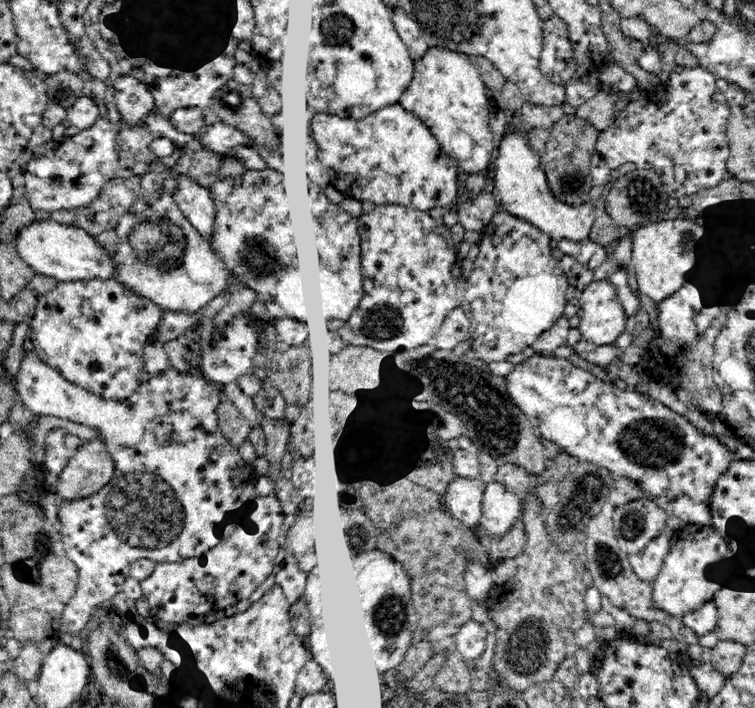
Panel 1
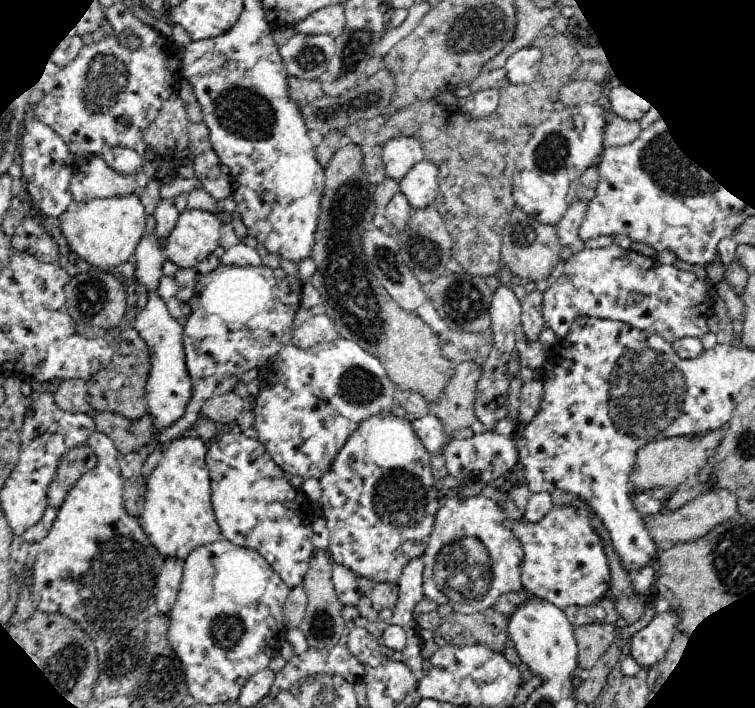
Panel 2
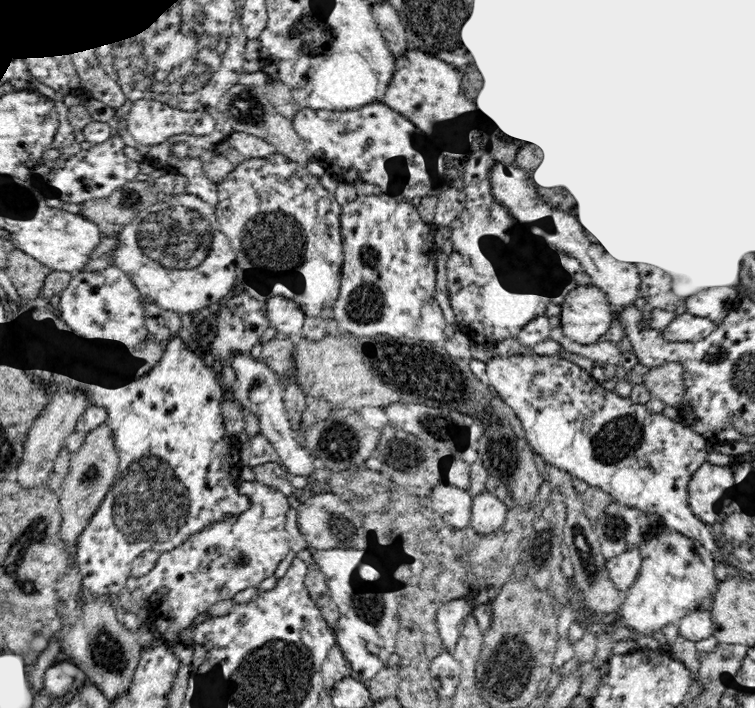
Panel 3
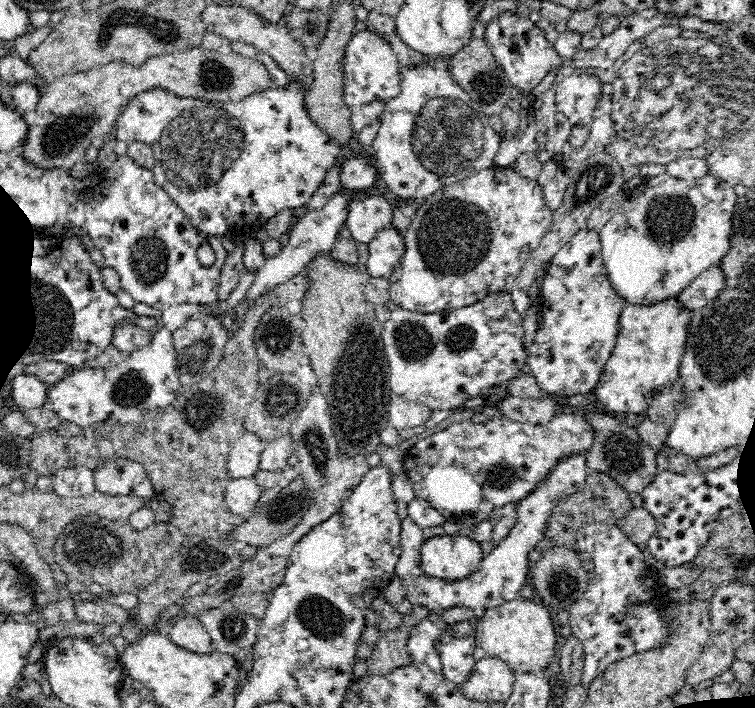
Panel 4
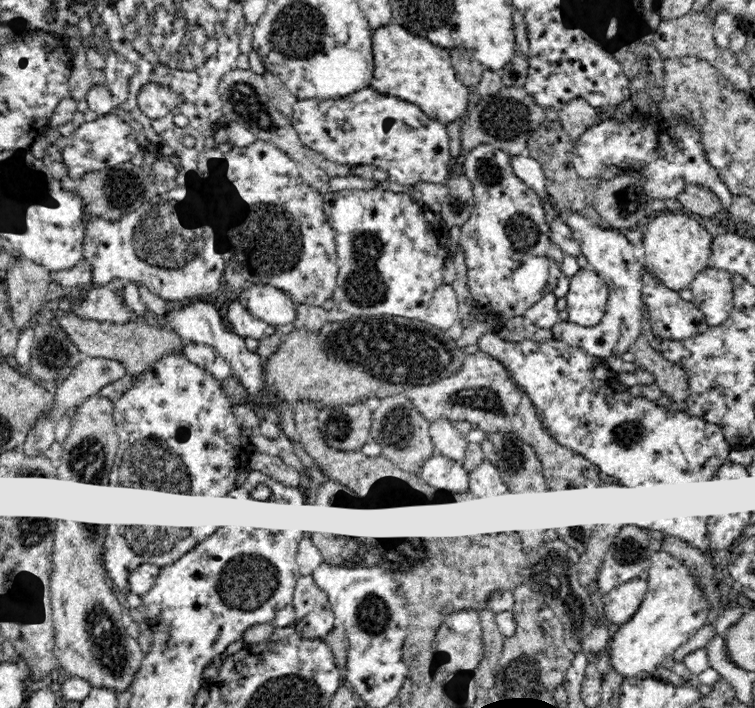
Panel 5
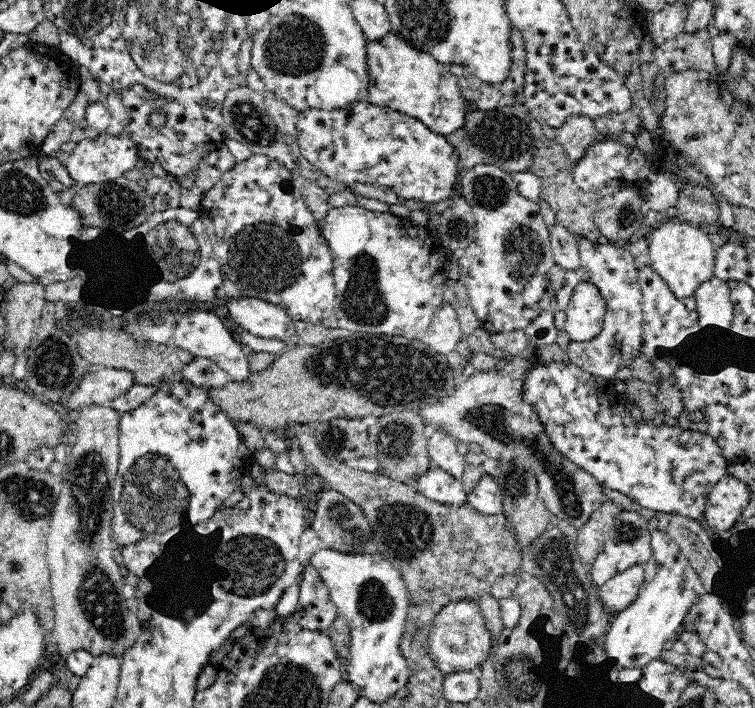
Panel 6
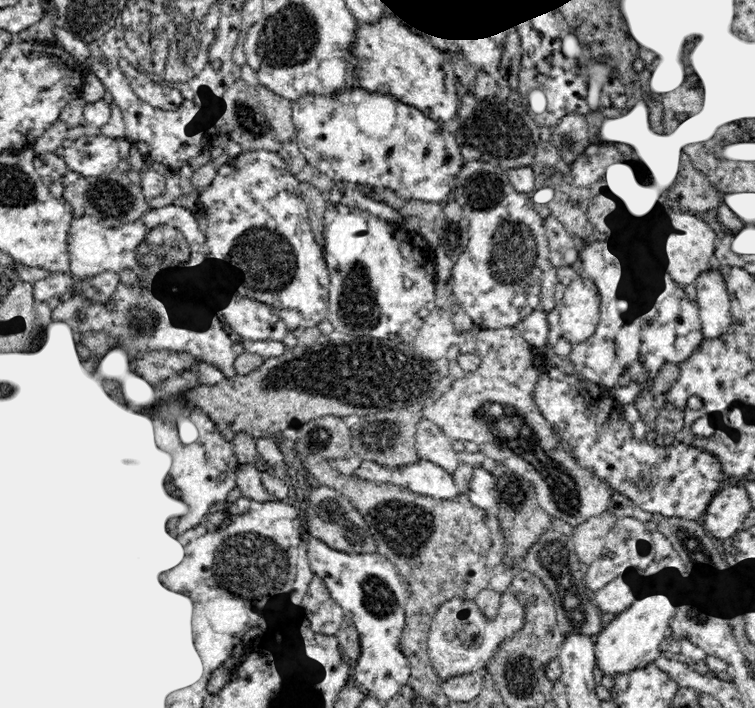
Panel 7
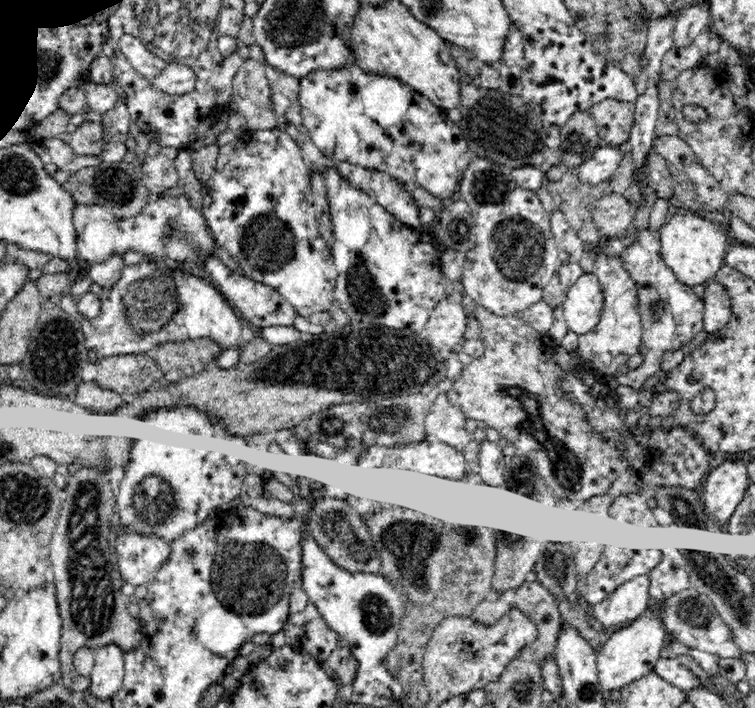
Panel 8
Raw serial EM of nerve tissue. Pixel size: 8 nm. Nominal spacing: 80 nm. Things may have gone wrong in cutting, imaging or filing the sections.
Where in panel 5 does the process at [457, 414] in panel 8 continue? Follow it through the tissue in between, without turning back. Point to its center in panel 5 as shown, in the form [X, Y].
[448, 442]

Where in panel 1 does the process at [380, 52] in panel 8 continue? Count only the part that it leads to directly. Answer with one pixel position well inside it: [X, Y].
[446, 91]

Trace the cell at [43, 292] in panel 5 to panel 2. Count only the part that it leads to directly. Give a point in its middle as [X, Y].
[592, 639]

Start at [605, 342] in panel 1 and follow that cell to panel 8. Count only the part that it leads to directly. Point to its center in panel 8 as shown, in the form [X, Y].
[583, 305]

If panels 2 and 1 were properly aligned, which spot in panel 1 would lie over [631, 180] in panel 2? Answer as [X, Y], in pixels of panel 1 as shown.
[270, 658]

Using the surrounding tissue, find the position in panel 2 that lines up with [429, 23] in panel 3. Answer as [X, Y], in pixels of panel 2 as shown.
[133, 575]

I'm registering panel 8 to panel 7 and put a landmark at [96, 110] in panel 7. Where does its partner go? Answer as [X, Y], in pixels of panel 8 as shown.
[100, 94]

